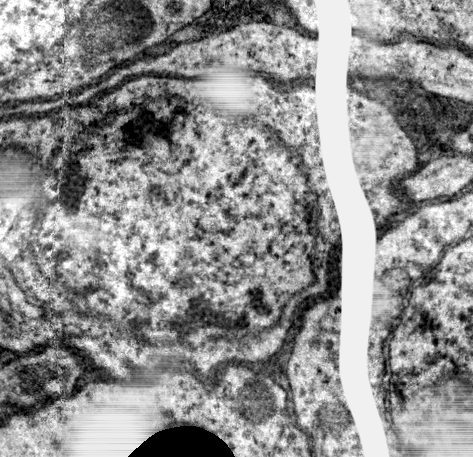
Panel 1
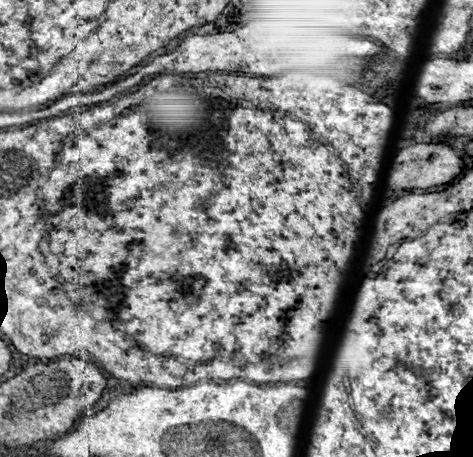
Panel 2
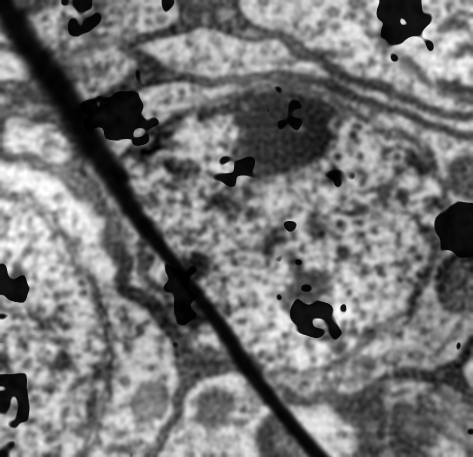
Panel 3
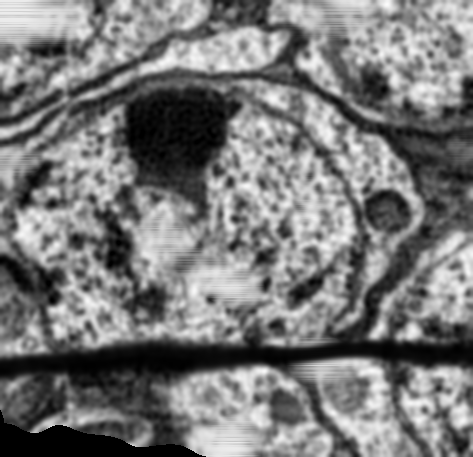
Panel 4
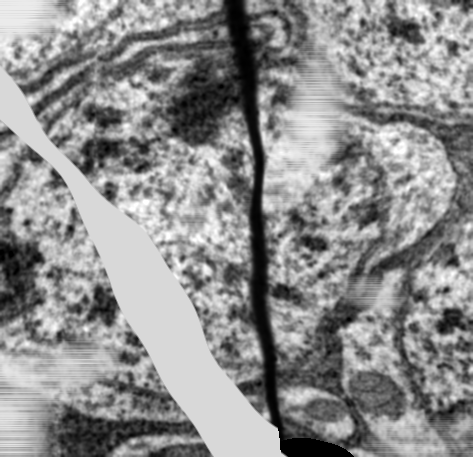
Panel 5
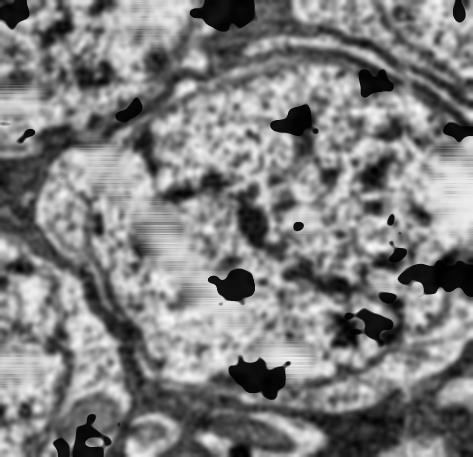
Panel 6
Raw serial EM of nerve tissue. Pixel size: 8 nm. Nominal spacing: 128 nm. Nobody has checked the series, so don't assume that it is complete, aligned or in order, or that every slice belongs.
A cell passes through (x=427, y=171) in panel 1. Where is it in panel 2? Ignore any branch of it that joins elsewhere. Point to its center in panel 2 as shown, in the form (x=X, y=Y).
(x=420, y=167)

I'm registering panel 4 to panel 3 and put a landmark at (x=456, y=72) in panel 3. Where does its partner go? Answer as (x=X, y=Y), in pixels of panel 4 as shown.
(x=6, y=82)

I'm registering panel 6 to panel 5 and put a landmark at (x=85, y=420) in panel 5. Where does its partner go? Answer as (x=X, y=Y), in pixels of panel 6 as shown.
(x=380, y=403)

